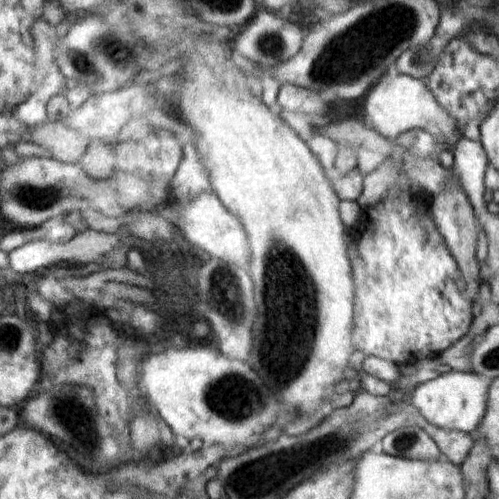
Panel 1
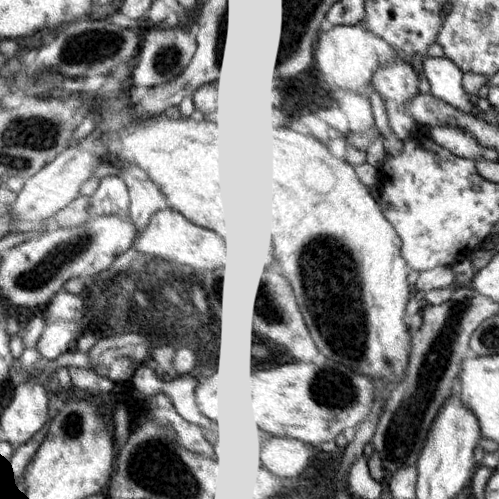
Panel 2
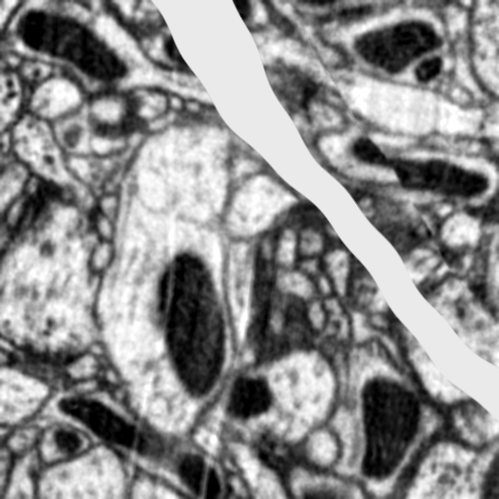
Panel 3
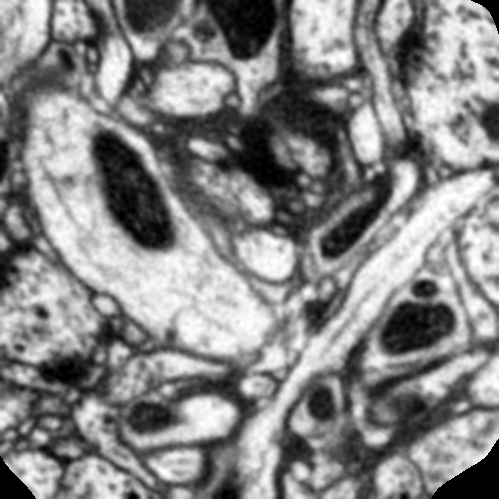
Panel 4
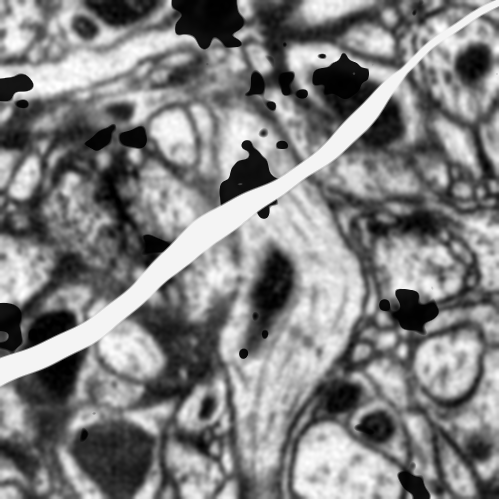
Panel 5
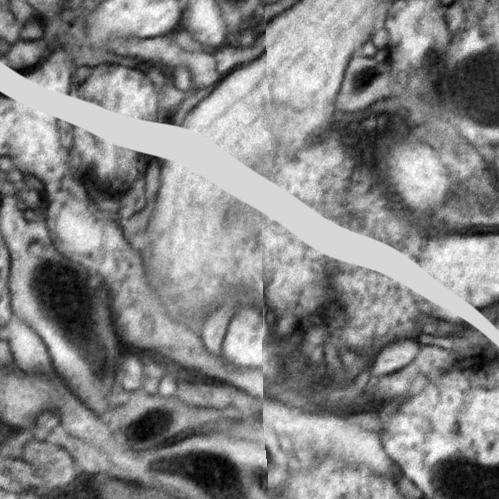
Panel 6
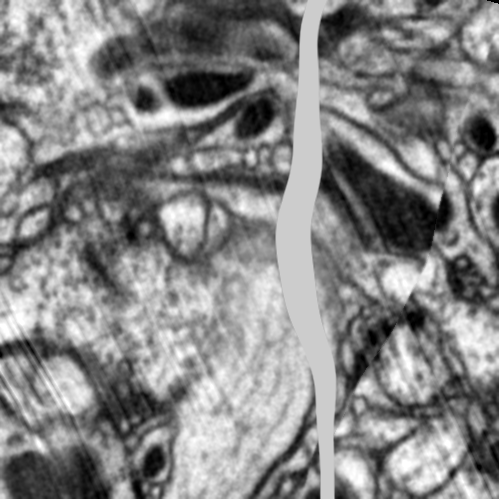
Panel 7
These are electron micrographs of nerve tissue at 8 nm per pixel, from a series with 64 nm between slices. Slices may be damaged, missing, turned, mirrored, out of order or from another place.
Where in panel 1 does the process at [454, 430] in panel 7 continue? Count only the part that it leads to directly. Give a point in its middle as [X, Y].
[453, 403]

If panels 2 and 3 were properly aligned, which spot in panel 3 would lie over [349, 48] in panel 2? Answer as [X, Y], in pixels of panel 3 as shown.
[50, 99]

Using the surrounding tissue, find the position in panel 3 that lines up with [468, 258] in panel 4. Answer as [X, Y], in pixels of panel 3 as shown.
[477, 71]

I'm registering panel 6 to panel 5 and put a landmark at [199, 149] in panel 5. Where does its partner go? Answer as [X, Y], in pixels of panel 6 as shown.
[232, 311]

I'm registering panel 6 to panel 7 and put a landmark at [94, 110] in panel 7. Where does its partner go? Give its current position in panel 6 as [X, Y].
[304, 453]

